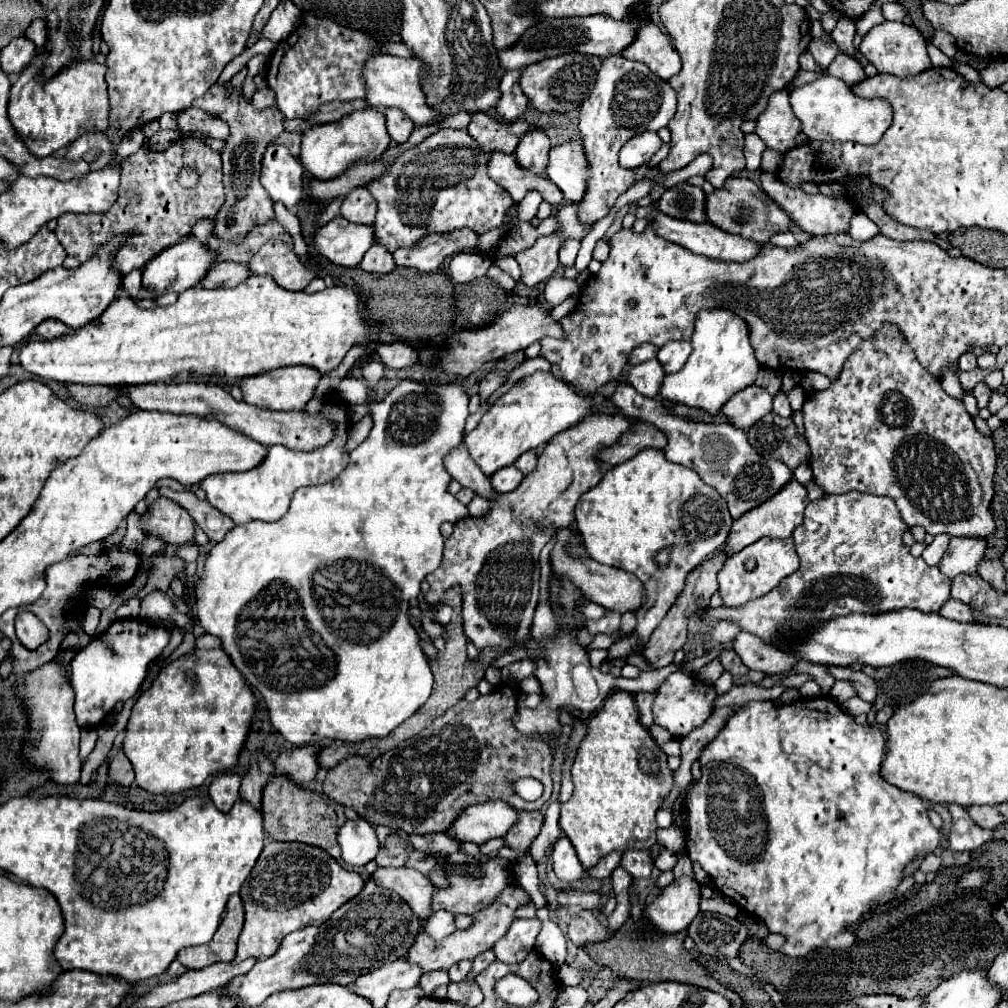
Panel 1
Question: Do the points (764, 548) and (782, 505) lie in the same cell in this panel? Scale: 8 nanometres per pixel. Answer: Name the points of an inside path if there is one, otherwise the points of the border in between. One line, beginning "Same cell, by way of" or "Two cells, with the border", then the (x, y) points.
Two cells, with the border (727, 556), (739, 553), (744, 547), (764, 537), (780, 539), (791, 537)

